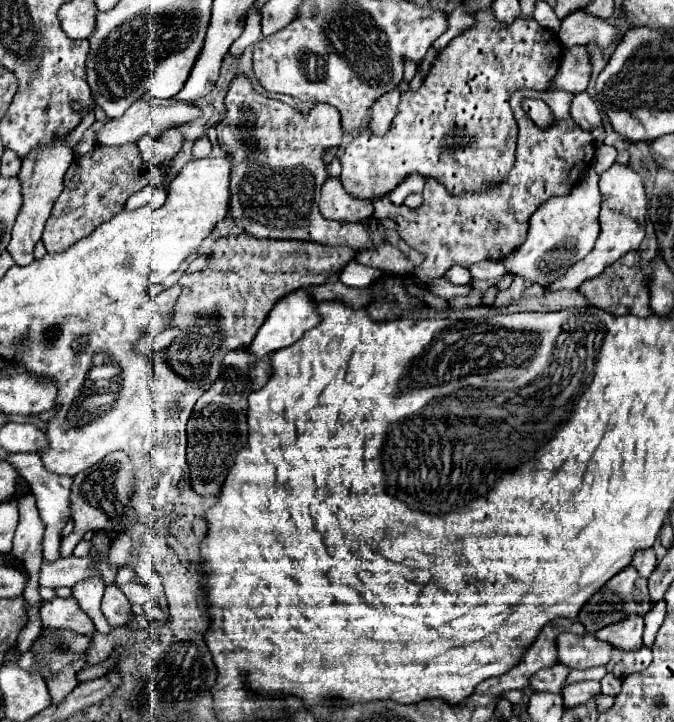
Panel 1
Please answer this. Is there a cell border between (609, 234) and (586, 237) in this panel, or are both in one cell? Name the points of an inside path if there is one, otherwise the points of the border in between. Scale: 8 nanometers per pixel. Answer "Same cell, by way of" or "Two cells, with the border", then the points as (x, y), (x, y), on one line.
Two cells, with the border (546, 287), (564, 276), (573, 265), (580, 263), (592, 252), (596, 245), (600, 233), (601, 192), (599, 189), (599, 176)

